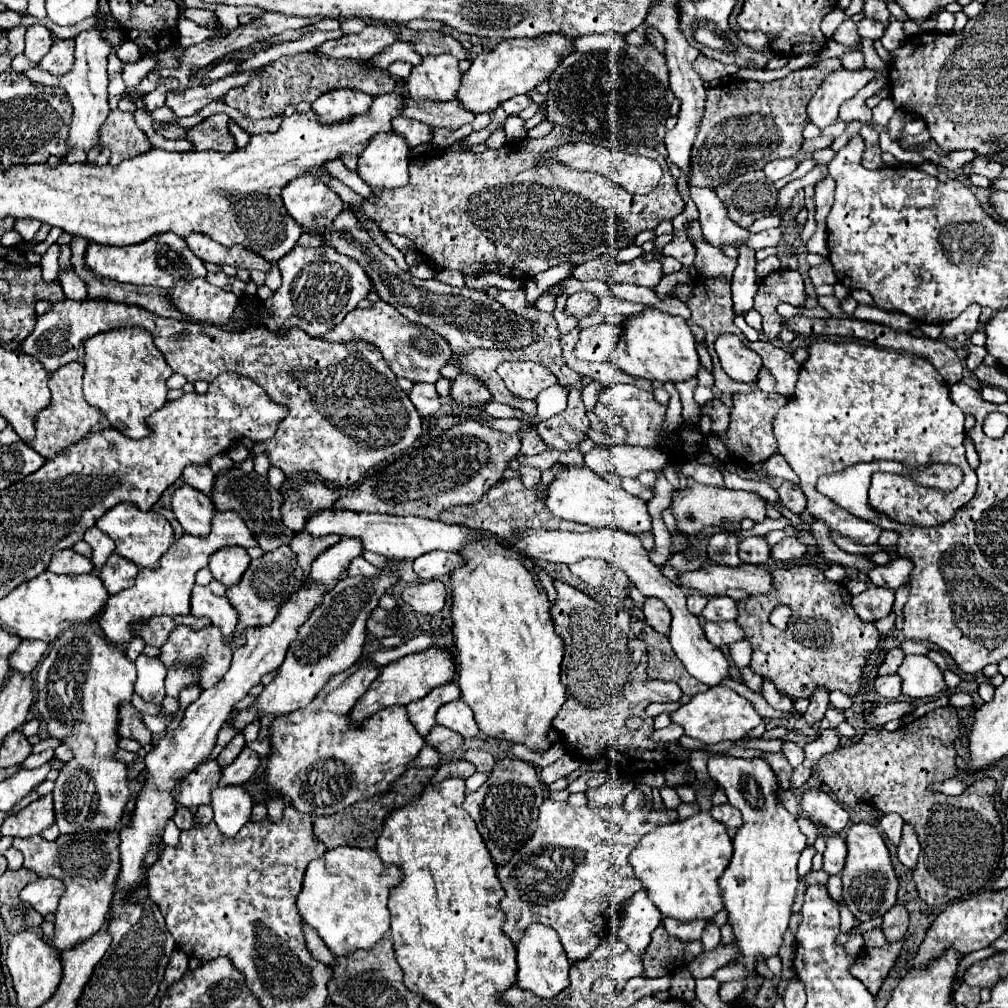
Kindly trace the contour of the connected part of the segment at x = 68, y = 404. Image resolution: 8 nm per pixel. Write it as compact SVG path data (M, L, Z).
M69 362L61 368L57 368L49 378L49 388L53 392L53 398L51 398L49 408L45 408L45 412L41 412L41 416L37 416L37 436L33 442L29 442L29 446L47 460L61 454L71 444L81 442L83 438L87 438L87 434L111 428L109 420L105 420L105 416L97 408L93 408L85 402L83 392L81 392L81 380L83 380L81 362Z

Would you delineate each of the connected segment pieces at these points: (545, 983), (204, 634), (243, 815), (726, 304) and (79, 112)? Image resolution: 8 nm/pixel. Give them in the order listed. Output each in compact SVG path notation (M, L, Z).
M531 924L517 944L517 982L521 990L529 990L541 998L553 998L569 986L569 960L555 930L543 924Z
M181 624L169 634L167 642L159 650L161 652L157 658L165 664L165 668L171 668L177 662L193 668L197 674L197 684L201 688L213 688L227 674L227 670L231 666L231 656L233 656L233 644L227 642L221 636L221 630L215 628L213 624L209 624L201 630L193 630L193 628Z
M217 786L211 792L215 822L225 836L235 836L249 820L253 798L243 786Z
M709 278L695 286L689 302L691 318L705 330L709 354L715 358L715 340L722 334L736 334L745 341L742 332L733 324L734 313L731 298L731 282L721 278Z
M97 14L97 20L99 22L97 22L97 26L93 26L93 30L81 32L75 38L75 64L73 64L71 72L67 72L65 76L53 76L49 72L35 67L22 73L32 82L61 87L67 92L67 98L73 104L73 122L71 122L71 130L69 130L69 138L67 138L67 146L71 150L81 148L81 150L89 152L91 148L95 148L99 144L101 126L105 124L105 118L109 116L109 102L107 102L107 84L109 84L107 82L107 56L111 54L111 46L101 38L101 28L103 26L119 28L119 24L115 22L115 18L105 18L103 14Z

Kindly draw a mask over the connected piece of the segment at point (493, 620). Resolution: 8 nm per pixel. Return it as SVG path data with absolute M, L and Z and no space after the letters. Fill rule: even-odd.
M489 538L465 544L459 554L465 560L465 566L449 572L449 578L453 588L453 634L461 662L461 698L475 712L475 720L483 734L499 740L521 742L525 746L531 746L533 750L545 750L549 748L547 732L551 730L551 720L557 716L559 708L565 702L565 688L559 680L563 640L553 630L553 620L549 614L551 604L547 600L543 584L537 578L535 562Z

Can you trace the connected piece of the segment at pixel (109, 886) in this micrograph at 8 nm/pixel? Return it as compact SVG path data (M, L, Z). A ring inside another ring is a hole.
M117 832L109 834L109 836L85 836L85 834L65 836L65 834L61 834L53 842L47 842L41 836L13 838L13 848L17 848L25 856L25 862L23 862L25 868L37 872L41 878L55 876L55 878L61 878L65 882L67 890L65 890L65 894L59 900L59 906L55 910L55 934L53 934L53 940L51 940L57 950L71 950L71 948L79 946L81 942L85 942L87 938L97 934L107 924L107 914L109 914L113 888L115 888L115 878L117 878L117 868L119 868L117 846L119 846Z

